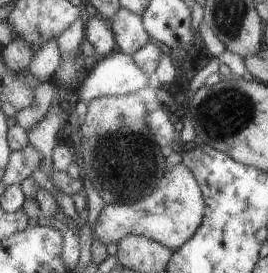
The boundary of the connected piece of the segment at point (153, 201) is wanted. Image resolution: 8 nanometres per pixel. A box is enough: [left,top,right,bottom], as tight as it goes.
[92,161,205,250]

